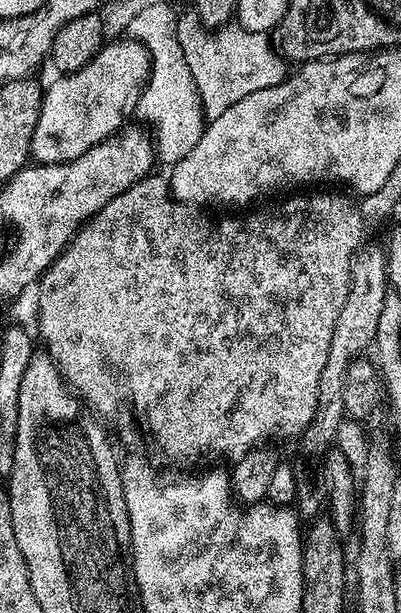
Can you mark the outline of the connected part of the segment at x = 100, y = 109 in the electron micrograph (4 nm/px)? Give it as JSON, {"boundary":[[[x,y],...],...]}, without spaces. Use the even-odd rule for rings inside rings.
{"boundary":[[[121,38],[113,44],[112,41],[105,43],[100,53],[86,66],[82,66],[82,70],[57,75],[57,80],[44,92],[44,101],[38,114],[38,126],[34,126],[31,159],[41,164],[65,164],[86,154],[90,146],[98,146],[98,142],[119,132],[129,123],[130,117],[136,111],[136,103],[148,85],[150,69],[152,63],[146,46],[142,46],[137,40]]]}

